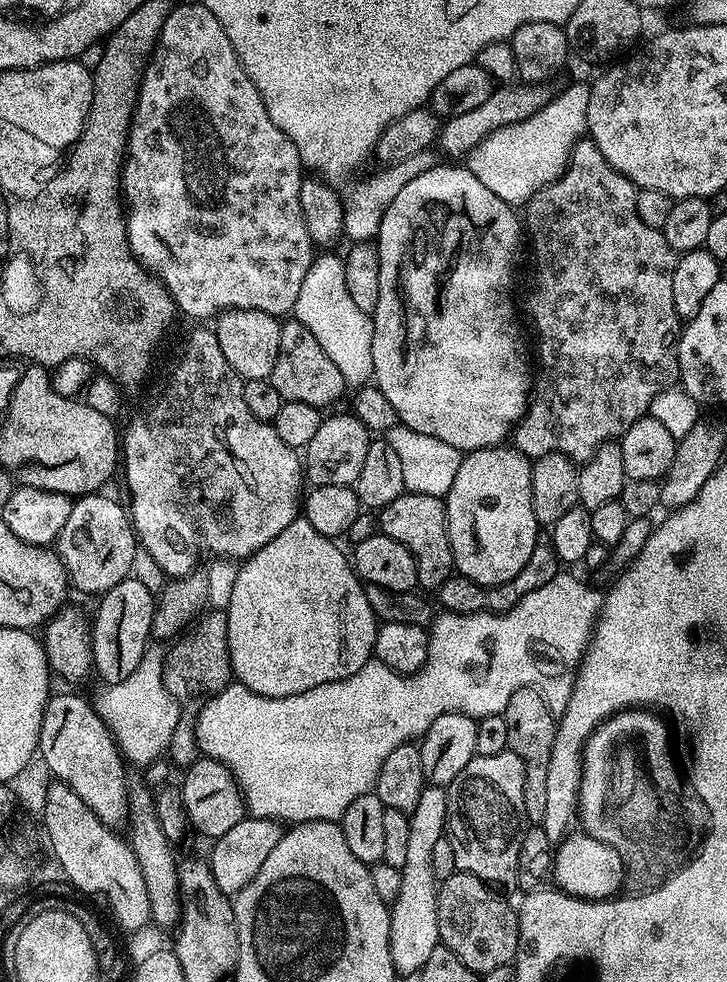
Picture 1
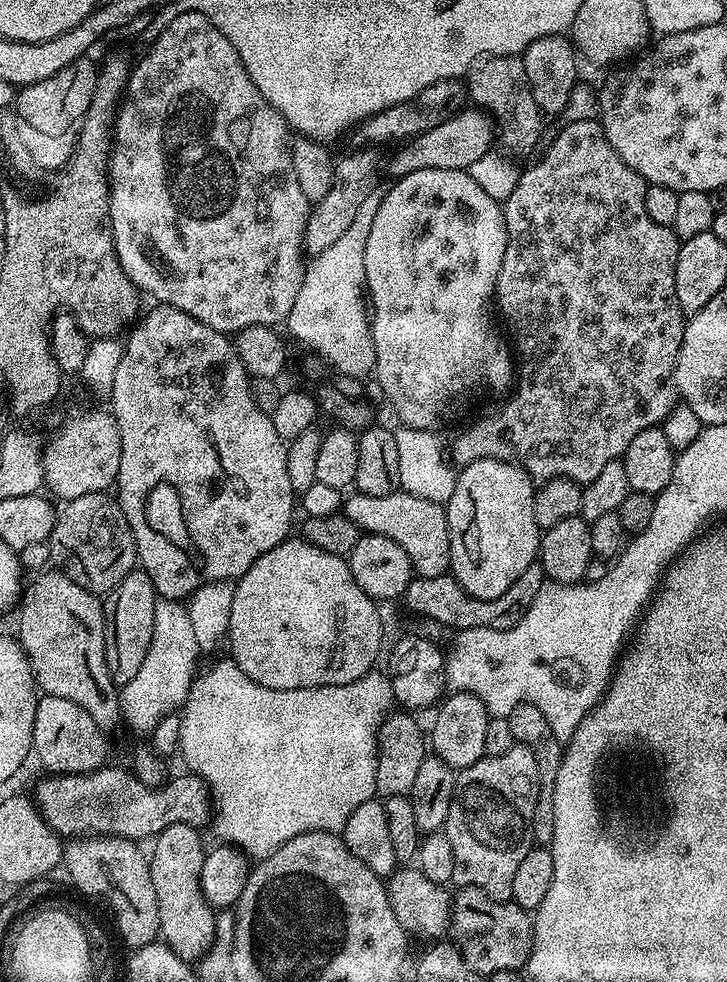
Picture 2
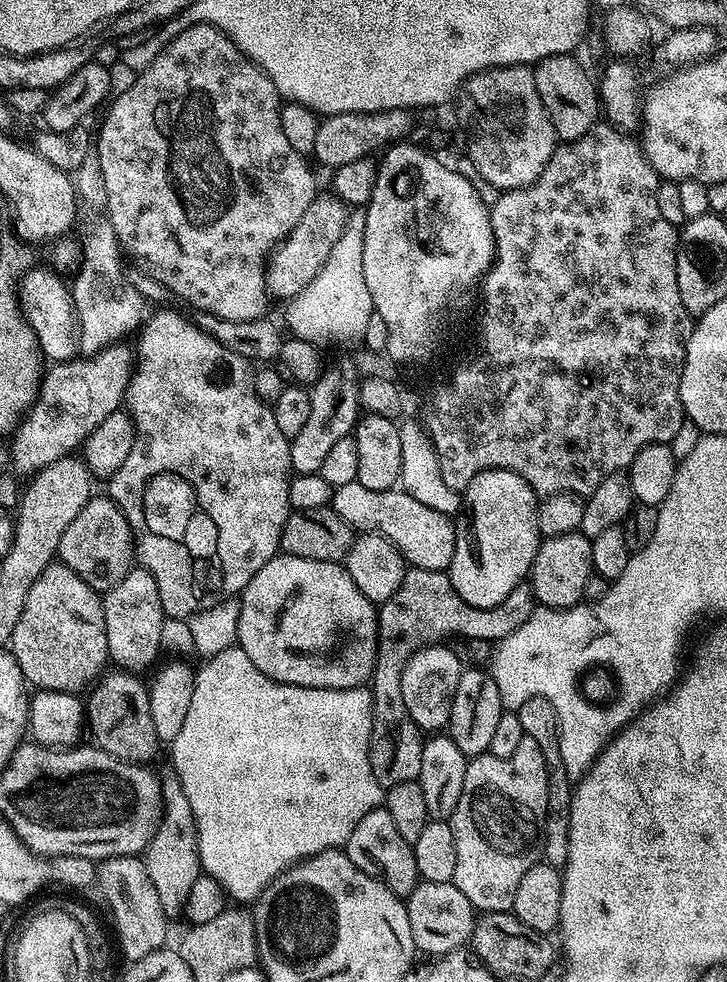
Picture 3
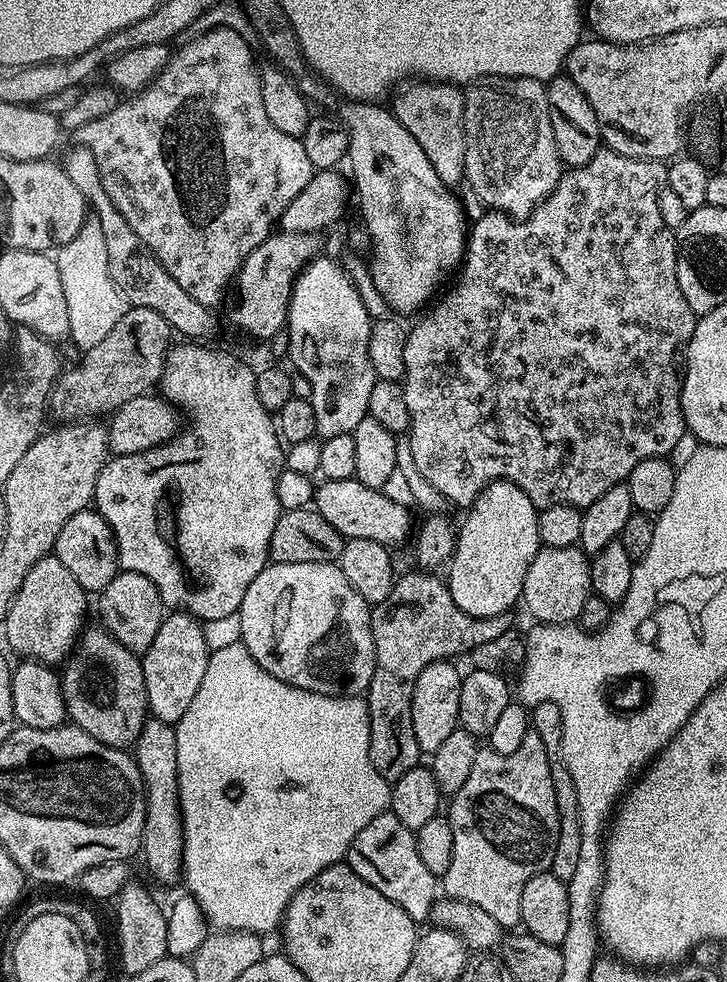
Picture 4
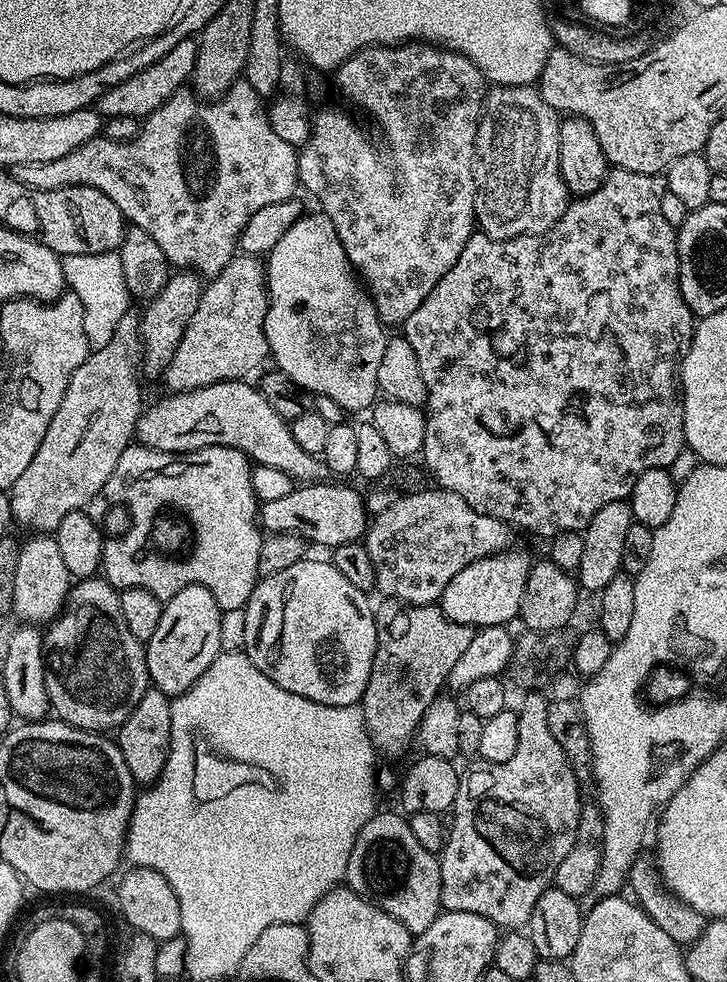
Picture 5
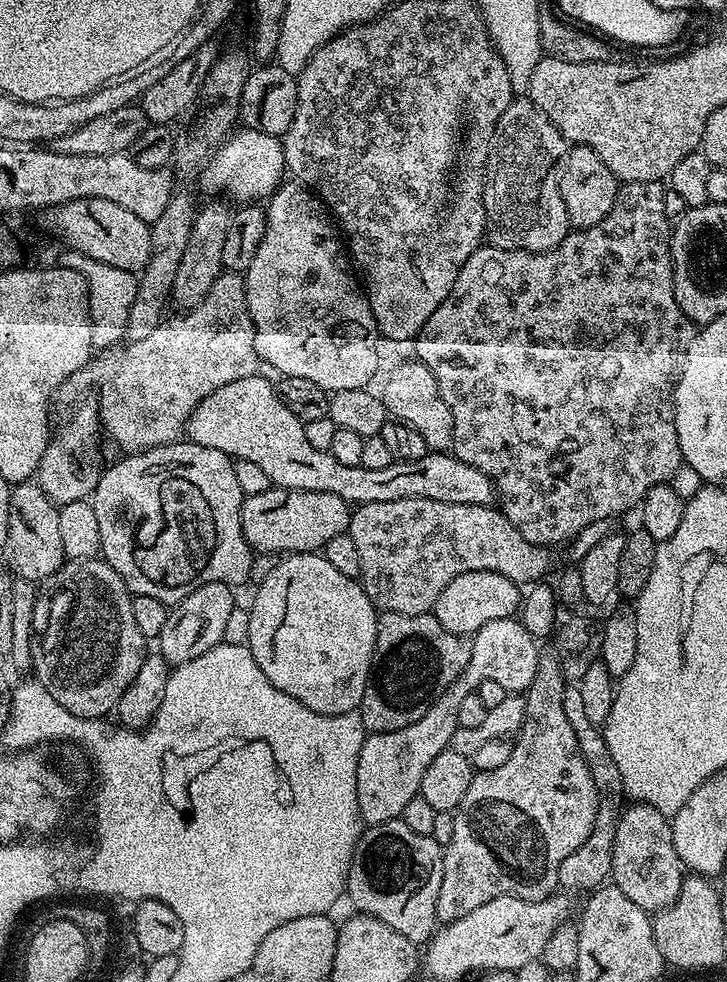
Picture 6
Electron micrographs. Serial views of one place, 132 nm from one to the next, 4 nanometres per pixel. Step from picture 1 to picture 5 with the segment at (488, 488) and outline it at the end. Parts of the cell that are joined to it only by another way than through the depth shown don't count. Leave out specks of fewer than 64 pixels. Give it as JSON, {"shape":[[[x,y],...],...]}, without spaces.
{"shape":[[[505,550],[478,558],[478,562],[470,562],[466,570],[461,570],[459,574],[454,574],[450,578],[450,586],[438,601],[438,606],[454,622],[470,624],[473,628],[489,628],[495,624],[504,626],[507,620],[516,620],[520,614],[520,603],[523,592],[526,590],[527,576],[530,567],[530,559],[524,552],[512,552]]]}

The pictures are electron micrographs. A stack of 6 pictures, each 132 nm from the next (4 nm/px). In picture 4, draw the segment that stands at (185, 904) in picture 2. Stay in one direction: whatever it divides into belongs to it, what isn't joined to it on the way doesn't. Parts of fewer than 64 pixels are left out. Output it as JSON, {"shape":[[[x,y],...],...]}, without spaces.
{"shape":[[[149,718],[144,722],[134,745],[134,759],[144,776],[146,822],[142,830],[140,847],[142,857],[164,884],[179,881],[184,866],[184,823],[180,813],[180,787],[178,786],[178,742],[176,729],[164,721]]]}

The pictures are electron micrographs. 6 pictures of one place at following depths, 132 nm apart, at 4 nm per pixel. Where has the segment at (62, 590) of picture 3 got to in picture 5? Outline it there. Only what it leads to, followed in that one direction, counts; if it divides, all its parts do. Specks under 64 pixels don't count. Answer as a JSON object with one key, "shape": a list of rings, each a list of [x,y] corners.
{"shape":[[[32,534],[20,545],[18,554],[18,570],[15,571],[14,598],[12,612],[20,615],[23,623],[33,626],[48,626],[63,613],[68,593],[74,587],[74,578],[66,570],[66,562],[62,562],[62,554],[58,551],[58,542],[48,534]]]}

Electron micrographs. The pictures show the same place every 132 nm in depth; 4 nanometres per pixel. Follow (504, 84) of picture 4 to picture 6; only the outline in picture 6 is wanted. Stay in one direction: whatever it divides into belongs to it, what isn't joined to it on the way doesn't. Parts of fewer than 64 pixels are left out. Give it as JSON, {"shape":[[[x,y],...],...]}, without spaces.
{"shape":[[[513,98],[510,106],[502,110],[484,175],[484,230],[491,247],[545,252],[557,248],[568,237],[570,225],[560,193],[560,170],[569,147],[564,135],[553,126],[550,118],[546,118],[546,114],[542,114],[542,110],[538,110],[533,100]]]}

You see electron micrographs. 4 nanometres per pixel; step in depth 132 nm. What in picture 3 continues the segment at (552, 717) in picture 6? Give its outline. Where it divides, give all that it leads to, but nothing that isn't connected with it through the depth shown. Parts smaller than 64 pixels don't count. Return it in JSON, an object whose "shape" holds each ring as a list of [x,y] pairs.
{"shape":[[[524,735],[518,750],[514,750],[510,758],[485,754],[469,759],[466,778],[462,782],[462,798],[458,798],[458,806],[454,806],[450,823],[454,830],[454,846],[458,846],[458,866],[454,866],[452,883],[470,898],[473,909],[481,913],[512,911],[514,890],[518,890],[522,874],[526,874],[530,866],[541,863],[547,813],[548,767],[542,746],[538,746],[534,738]]]}

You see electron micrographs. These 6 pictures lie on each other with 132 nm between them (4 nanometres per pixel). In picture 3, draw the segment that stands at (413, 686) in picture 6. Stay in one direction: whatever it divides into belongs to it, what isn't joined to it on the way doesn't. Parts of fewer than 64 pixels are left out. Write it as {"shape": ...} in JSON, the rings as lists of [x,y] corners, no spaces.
{"shape":[[[409,567],[402,578],[402,586],[394,595],[379,605],[376,622],[376,661],[372,671],[370,687],[372,689],[372,733],[370,734],[370,766],[374,778],[385,789],[398,786],[398,782],[419,780],[422,770],[422,750],[425,737],[422,730],[410,718],[402,702],[400,675],[408,657],[420,648],[429,647],[443,641],[443,636],[463,639],[484,639],[499,642],[526,618],[538,606],[531,583],[525,582],[514,586],[498,606],[479,608],[470,606],[454,590],[447,572],[422,570]]]}

